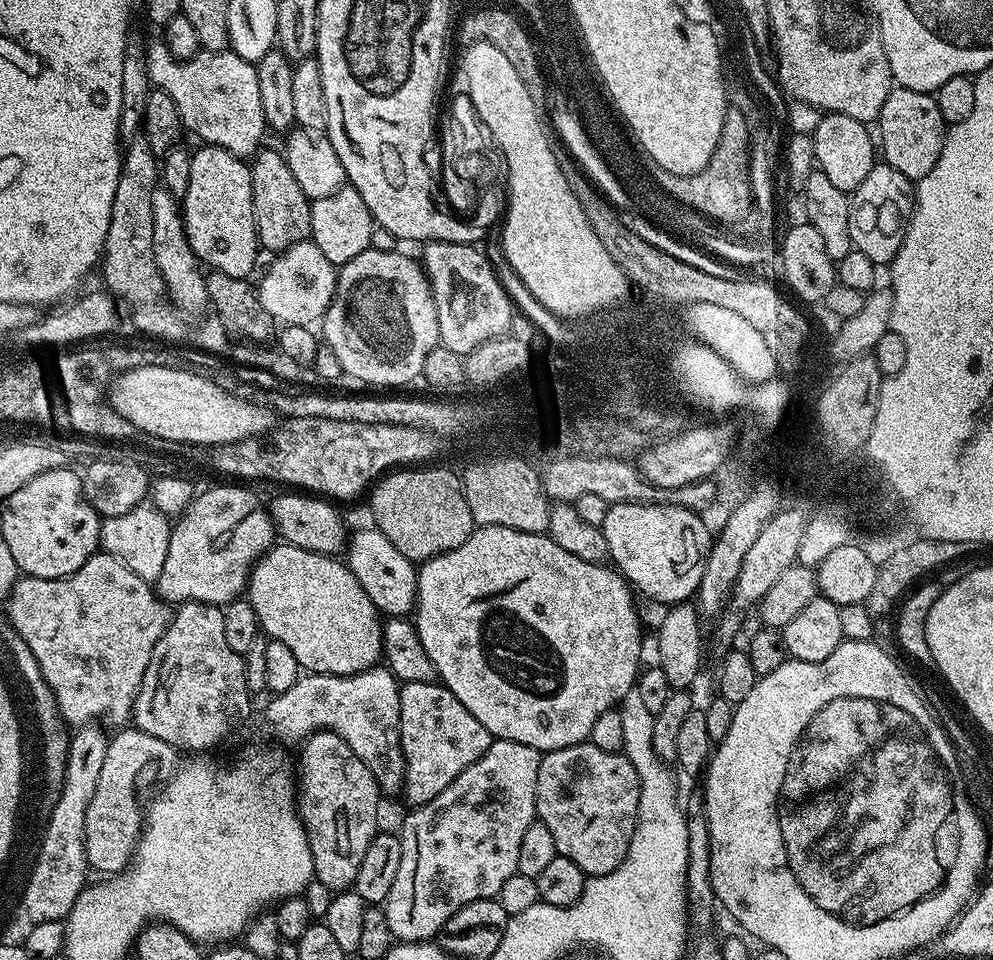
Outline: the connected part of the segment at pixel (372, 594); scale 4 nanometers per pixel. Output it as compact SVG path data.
M368 526L361 532L353 531L346 544L346 563L358 578L362 590L374 602L377 612L385 617L407 617L416 607L416 573L417 565L408 560L399 550L390 546L390 538L382 534L374 526Z

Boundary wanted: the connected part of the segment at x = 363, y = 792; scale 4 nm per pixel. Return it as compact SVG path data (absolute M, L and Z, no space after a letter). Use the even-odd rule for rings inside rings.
M331 730L312 733L303 741L298 768L298 811L310 842L316 871L314 879L333 890L348 890L358 878L358 866L366 846L375 838L382 793L374 774L356 757L354 750Z

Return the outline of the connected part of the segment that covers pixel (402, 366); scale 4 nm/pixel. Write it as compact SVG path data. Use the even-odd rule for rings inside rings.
M371 247L358 254L358 258L350 258L350 262L339 265L336 293L322 321L323 343L334 350L334 358L338 358L341 369L364 384L377 384L380 390L396 390L399 384L408 384L415 376L417 379L422 373L422 362L426 362L426 354L440 344L432 285L423 267L402 252L383 252Z

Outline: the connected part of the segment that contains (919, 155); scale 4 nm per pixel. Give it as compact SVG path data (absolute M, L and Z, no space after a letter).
M893 87L886 98L886 106L882 106L880 111L878 127L878 148L883 163L894 166L898 174L906 174L906 178L913 182L919 182L923 176L930 174L930 170L934 170L934 162L938 162L938 154L942 154L946 131L942 110L938 110L935 95Z

